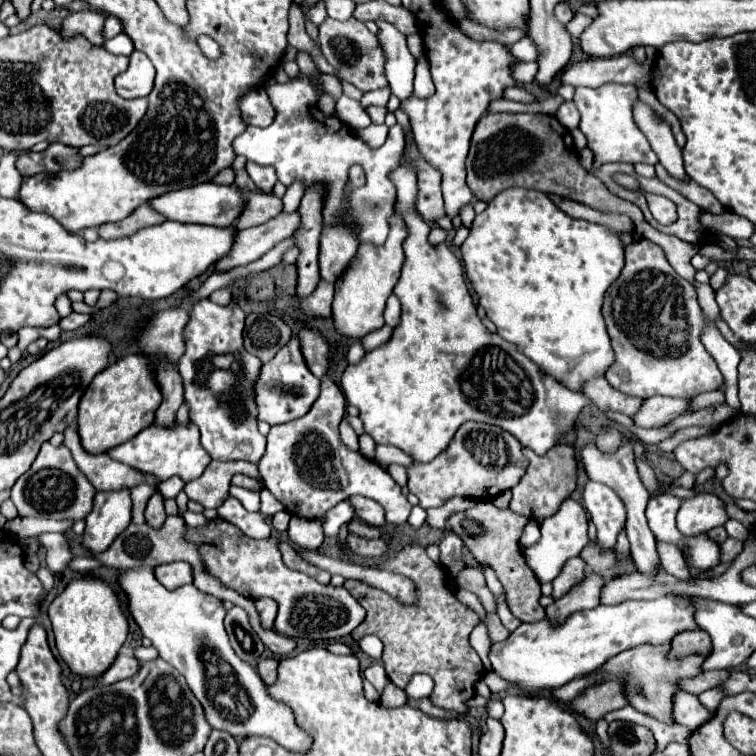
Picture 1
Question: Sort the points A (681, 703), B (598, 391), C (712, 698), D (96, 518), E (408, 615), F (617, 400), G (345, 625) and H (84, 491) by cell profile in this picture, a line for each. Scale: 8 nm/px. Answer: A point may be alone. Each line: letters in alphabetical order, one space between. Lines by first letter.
A
B F
C
D
E
G
H

